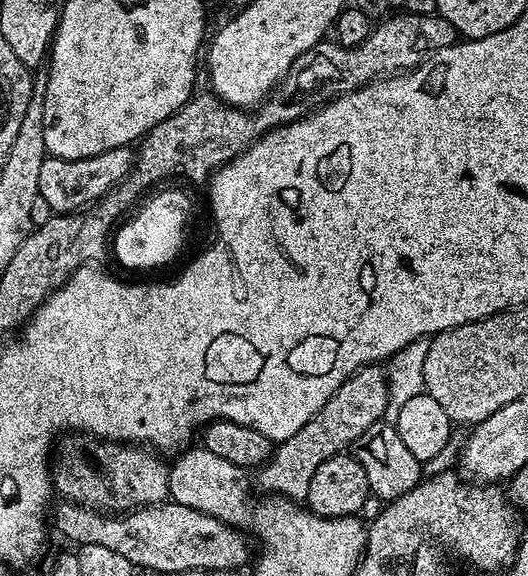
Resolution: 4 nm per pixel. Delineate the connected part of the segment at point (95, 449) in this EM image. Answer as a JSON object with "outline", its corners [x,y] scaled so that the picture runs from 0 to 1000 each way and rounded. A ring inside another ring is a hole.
{"outline":[[[129,750],[110,760],[100,780],[100,849],[106,858],[129,849],[129,858],[146,859],[148,868],[169,884],[186,884],[205,894],[233,894],[273,877],[305,877],[318,868],[324,830],[318,809],[299,800],[303,795],[277,778],[246,769],[197,766],[174,759],[170,752]]]}

